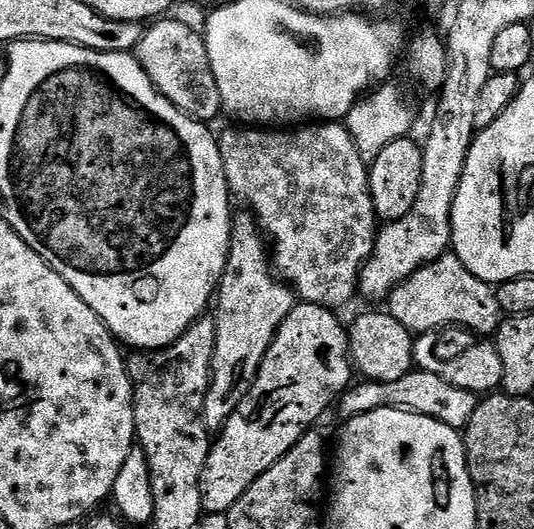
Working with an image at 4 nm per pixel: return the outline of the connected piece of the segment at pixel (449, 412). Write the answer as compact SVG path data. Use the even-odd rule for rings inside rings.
M412 370L409 374L405 374L405 378L397 378L397 382L368 380L356 383L339 397L337 409L339 408L343 418L350 418L382 408L403 408L407 412L416 412L445 422L445 426L450 428L463 430L466 429L469 418L473 418L473 410L477 410L479 401L480 397L476 393L461 390L461 386L453 386L453 382L445 382L445 378L437 374Z

